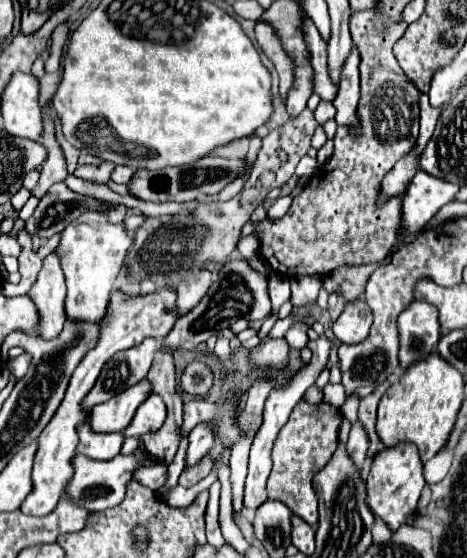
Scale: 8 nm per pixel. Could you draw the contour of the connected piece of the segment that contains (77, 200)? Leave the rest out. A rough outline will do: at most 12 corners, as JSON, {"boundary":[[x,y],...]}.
{"boundary":[[53,184],[25,224],[29,234],[51,238],[85,210],[109,222],[131,212]]}

